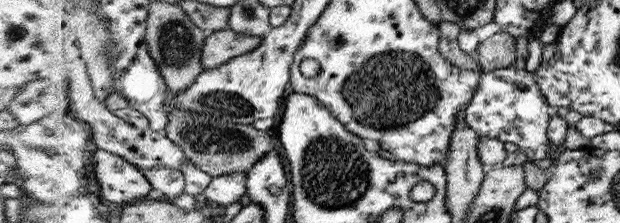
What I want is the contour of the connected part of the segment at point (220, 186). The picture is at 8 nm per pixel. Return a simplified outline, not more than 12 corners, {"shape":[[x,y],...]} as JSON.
{"shape":[[228,174],[205,190],[207,201],[230,207],[248,194],[249,175]]}

